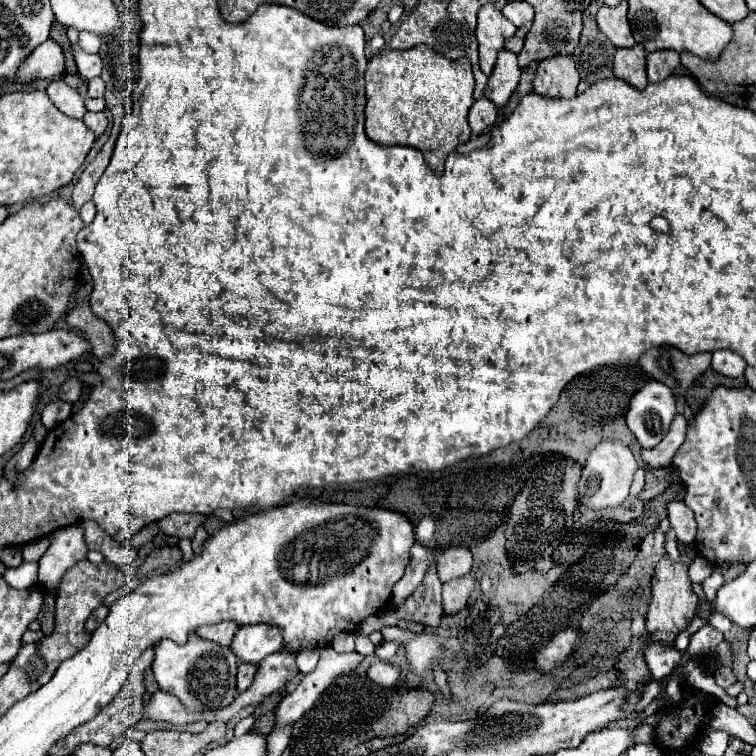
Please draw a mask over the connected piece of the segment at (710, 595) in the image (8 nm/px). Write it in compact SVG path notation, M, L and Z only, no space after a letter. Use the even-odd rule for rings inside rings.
M718 569L702 583L702 589L704 589L704 595L706 595L706 599L712 603L714 601L714 597L716 597L716 591L720 589L724 585L724 579L722 579L722 575L718 573Z

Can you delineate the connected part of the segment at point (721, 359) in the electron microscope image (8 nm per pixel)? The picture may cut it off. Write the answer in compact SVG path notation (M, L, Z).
M728 349L714 351L714 357L712 357L712 369L718 371L720 375L736 379L736 377L742 377L744 367L746 367L746 363L744 363L744 359L742 359L738 353L728 351Z

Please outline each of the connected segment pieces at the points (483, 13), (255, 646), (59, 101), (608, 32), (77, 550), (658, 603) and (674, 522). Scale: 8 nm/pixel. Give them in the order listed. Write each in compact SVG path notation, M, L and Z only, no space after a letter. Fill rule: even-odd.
M486 3L478 11L476 37L480 43L480 69L486 75L492 73L498 51L504 47L506 39L510 39L514 33L516 27L502 15L502 11L494 3Z
M248 625L240 627L230 645L232 653L242 663L260 665L260 661L282 649L282 635L272 625Z
M58 79L58 81L48 81L48 85L46 85L46 95L50 97L50 101L52 101L64 115L82 119L86 107L84 107L80 95L76 93L76 89L68 87L62 79Z
M622 1L618 7L602 5L596 13L600 31L612 41L614 47L632 47L634 37L628 23L628 3Z
M80 523L60 529L50 535L50 547L38 561L42 585L48 585L48 593L56 595L56 589L64 573L88 555L84 527Z
M664 555L660 563L656 565L656 571L652 577L652 601L650 601L650 609L646 617L646 627L648 627L652 641L674 645L672 641L676 639L680 631L686 629L696 605L698 605L698 597L692 591L692 581L688 577L688 565L682 559L672 561L668 555Z
M670 503L668 505L668 519L670 519L670 527L674 529L680 543L684 543L684 545L696 543L694 513L684 503Z

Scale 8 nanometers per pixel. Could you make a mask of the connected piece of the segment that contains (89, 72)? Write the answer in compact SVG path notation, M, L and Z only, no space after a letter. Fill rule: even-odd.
M76 44L72 46L74 61L76 61L76 67L78 67L78 73L84 77L84 79L92 79L92 77L98 77L100 71L102 71L102 61L98 55L88 55L84 53L81 47Z

